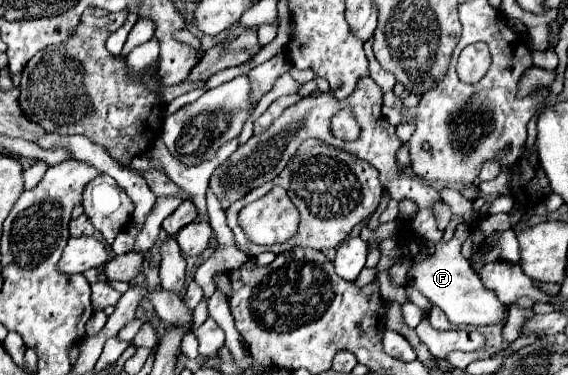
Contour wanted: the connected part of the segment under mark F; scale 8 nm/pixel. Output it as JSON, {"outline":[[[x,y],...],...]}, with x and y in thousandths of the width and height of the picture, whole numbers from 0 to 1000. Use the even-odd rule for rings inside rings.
{"outline":[[[806,600],[803,605],[803,627],[796,643],[782,648],[768,648],[768,669],[764,680],[725,701],[725,712],[718,717],[718,760],[736,771],[761,813],[775,819],[785,845],[792,851],[792,861],[817,861],[817,867],[870,867],[877,856],[887,856],[887,813],[877,803],[877,792],[852,771],[845,739],[838,733],[838,723],[827,712],[827,696],[813,685],[810,659],[820,643],[820,632],[827,627],[824,600]]]}

